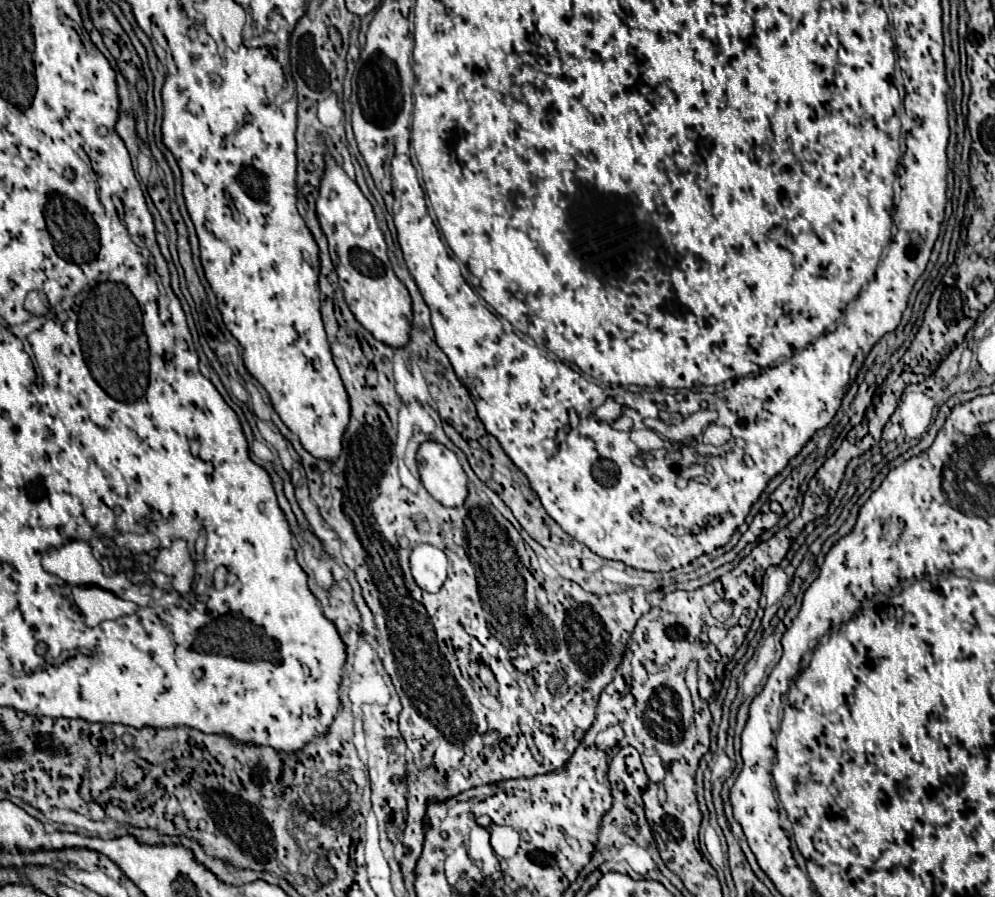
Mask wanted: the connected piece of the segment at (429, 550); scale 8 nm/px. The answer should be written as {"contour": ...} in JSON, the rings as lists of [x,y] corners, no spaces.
{"contour":[[[420,544],[412,550],[410,568],[412,568],[414,580],[422,590],[438,592],[446,580],[448,560],[440,548],[430,544]]]}

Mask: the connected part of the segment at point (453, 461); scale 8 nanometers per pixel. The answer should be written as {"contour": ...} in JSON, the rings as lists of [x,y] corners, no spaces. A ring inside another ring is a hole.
{"contour":[[[430,440],[420,446],[416,460],[422,484],[434,500],[448,508],[458,508],[464,504],[468,496],[468,478],[454,452]]]}

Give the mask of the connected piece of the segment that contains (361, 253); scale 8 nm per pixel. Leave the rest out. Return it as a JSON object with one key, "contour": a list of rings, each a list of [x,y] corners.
{"contour":[[[326,154],[326,174],[322,178],[320,196],[316,202],[320,226],[328,238],[332,254],[336,254],[336,272],[346,304],[356,320],[382,344],[402,348],[410,342],[412,298],[406,286],[396,278],[390,260],[386,258],[386,242],[372,204],[364,198],[358,184],[346,176],[330,154]]]}

